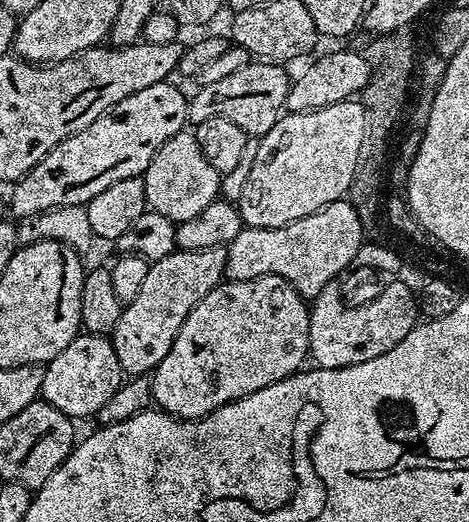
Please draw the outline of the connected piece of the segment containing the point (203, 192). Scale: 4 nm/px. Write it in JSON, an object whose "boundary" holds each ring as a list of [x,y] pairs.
{"boundary":[[[184,130],[166,140],[141,179],[148,209],[165,214],[165,218],[176,222],[201,214],[201,210],[205,210],[205,206],[212,204],[220,195],[221,173],[205,162],[205,154],[201,154],[201,146],[197,146],[197,138],[191,130]]]}

